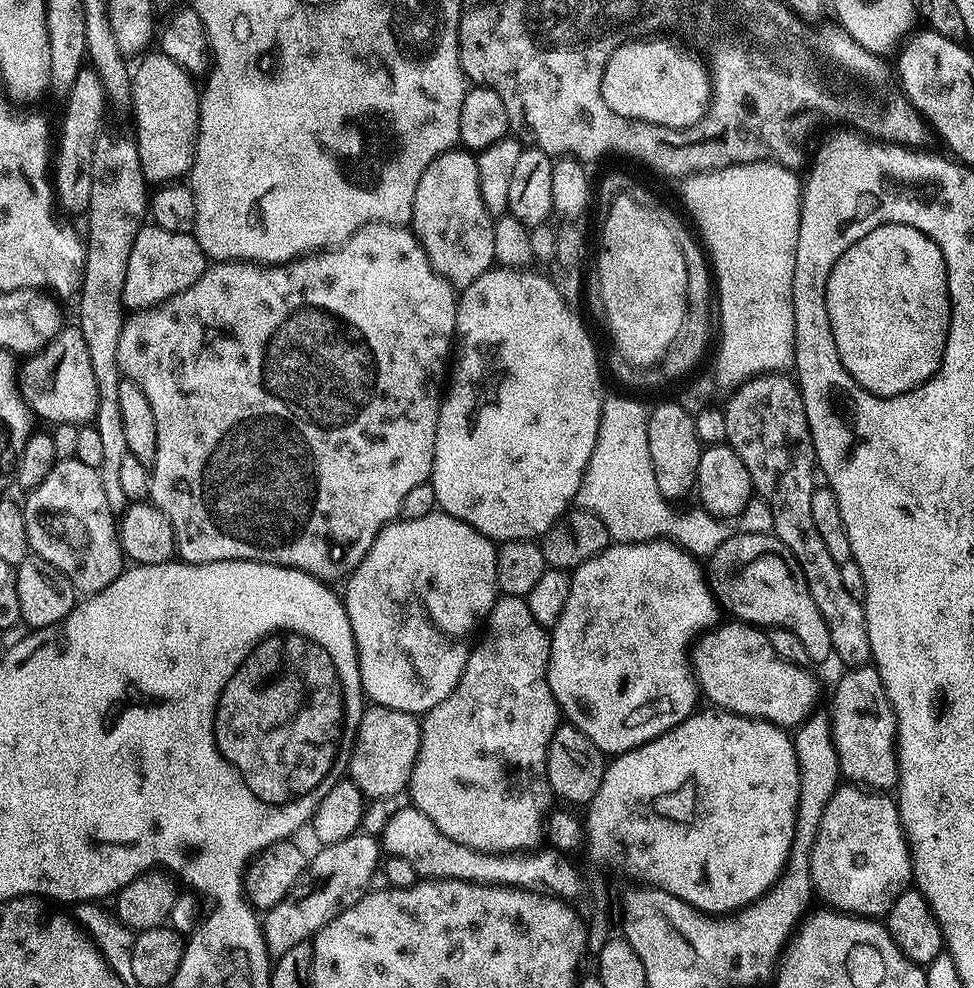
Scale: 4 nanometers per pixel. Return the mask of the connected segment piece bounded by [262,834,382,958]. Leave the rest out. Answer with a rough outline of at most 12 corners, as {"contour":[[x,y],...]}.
{"contour":[[375,835],[323,845],[263,913],[269,957],[311,941],[373,887]]}

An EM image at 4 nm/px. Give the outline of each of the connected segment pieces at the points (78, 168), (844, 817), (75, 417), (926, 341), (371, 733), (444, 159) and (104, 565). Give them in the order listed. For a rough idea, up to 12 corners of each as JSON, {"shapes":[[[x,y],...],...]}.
{"shapes":[[[92,67],[71,79],[55,155],[54,190],[88,211],[82,172],[99,140],[106,101]],[[841,786],[812,847],[825,905],[880,918],[912,862],[891,795]],[[68,326],[27,357],[22,394],[49,425],[87,425],[98,382]],[[853,246],[824,287],[838,358],[897,396],[944,361],[942,250]],[[365,707],[347,779],[365,797],[408,786],[420,745],[411,712]],[[476,156],[418,178],[410,231],[453,289],[493,267]],[[57,460],[22,500],[29,549],[77,593],[124,573],[99,471]]]}

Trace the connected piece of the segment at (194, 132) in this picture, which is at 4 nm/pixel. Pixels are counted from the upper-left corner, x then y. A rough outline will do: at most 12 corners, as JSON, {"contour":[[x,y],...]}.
{"contour":[[149,51],[131,73],[134,147],[147,183],[187,177],[201,93]]}

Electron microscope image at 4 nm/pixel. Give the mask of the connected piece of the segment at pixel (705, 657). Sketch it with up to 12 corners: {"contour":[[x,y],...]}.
{"contour":[[721,623],[695,643],[717,709],[795,729],[820,688],[759,627]]}

